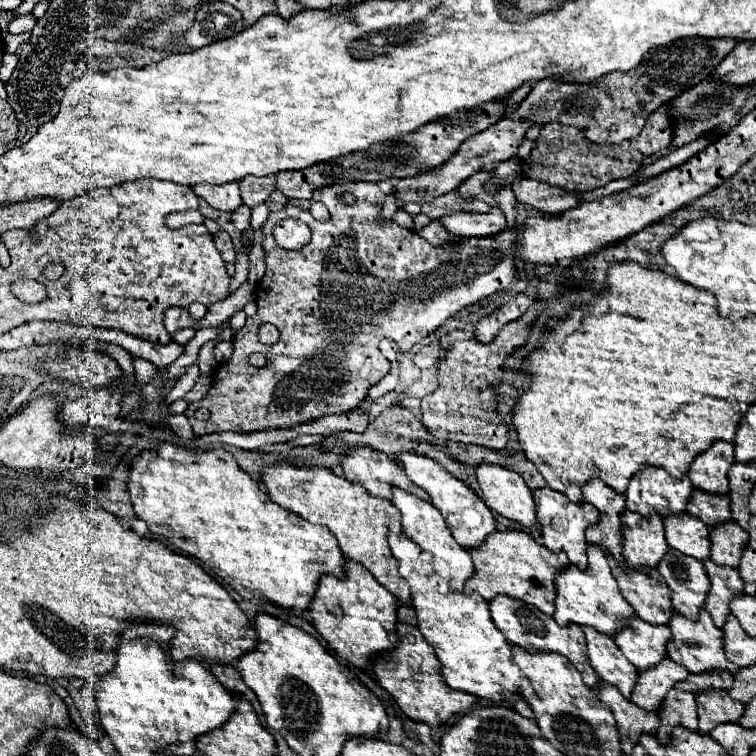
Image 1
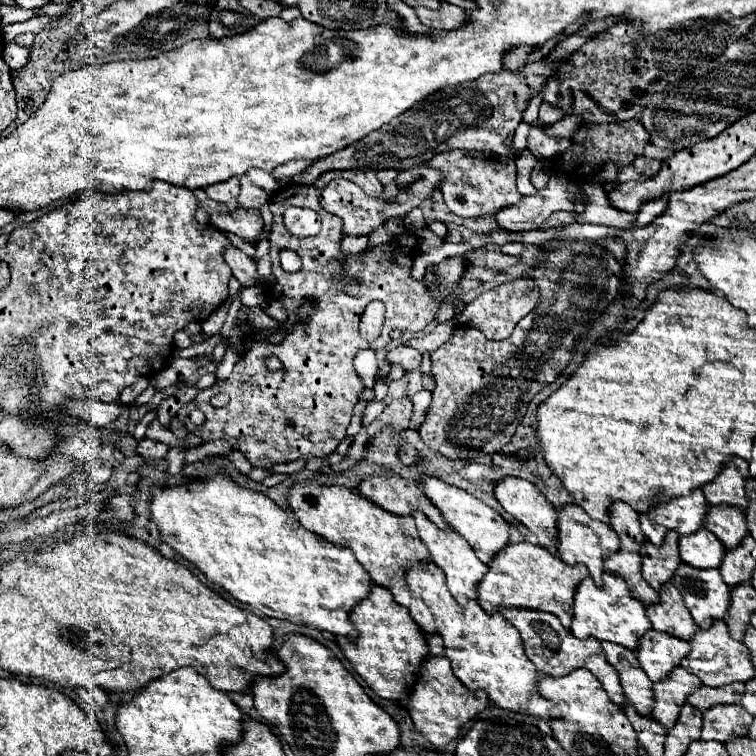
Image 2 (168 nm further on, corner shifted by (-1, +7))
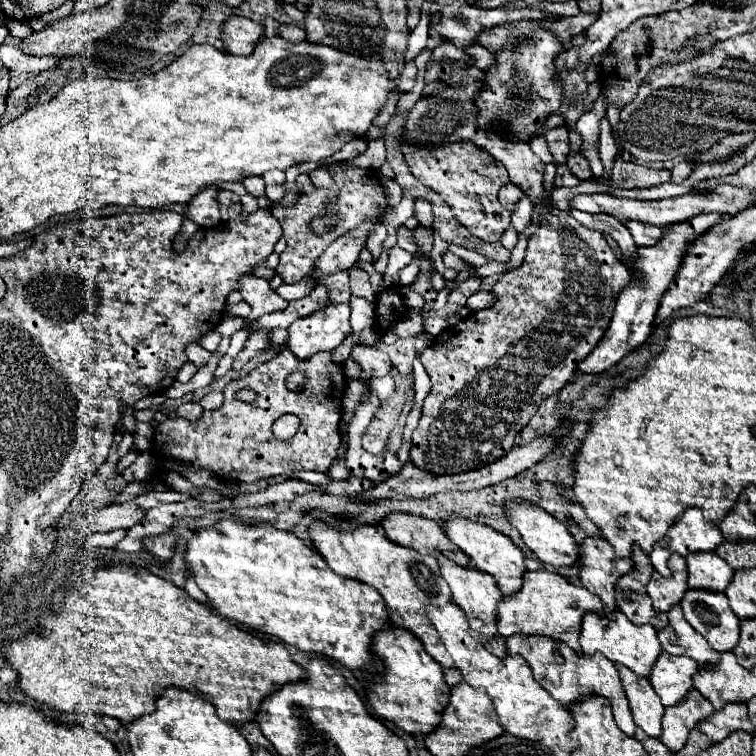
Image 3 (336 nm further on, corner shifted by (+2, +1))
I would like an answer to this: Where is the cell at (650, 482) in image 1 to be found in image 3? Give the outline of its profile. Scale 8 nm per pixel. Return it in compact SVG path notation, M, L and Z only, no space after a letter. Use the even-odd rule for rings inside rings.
M688 508L676 524L672 524L664 536L664 540L658 540L650 552L650 560L654 570L658 570L662 576L670 576L670 570L666 566L672 552L680 556L688 556L690 552L708 552L714 550L718 544L724 542L724 536L712 520L704 518L700 508Z

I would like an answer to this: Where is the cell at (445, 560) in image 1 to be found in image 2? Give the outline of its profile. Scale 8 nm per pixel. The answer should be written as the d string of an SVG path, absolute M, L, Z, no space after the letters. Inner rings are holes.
M413 514L413 518L415 518L415 524L417 524L421 540L425 542L425 546L429 548L429 552L433 556L433 562L445 572L447 586L449 586L451 594L455 598L461 598L461 600L463 598L477 600L477 584L483 580L483 576L487 574L489 568L477 558L475 550L471 550L471 546L459 534L455 534L453 530L443 532L433 522L427 522L427 518L423 518L421 514Z

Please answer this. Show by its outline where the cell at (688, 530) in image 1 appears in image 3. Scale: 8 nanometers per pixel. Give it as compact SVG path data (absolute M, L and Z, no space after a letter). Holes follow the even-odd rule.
M696 552L696 556L688 556L686 564L688 564L688 586L690 588L708 588L708 590L724 592L734 574L732 568L724 564L720 556L716 556L716 552Z

